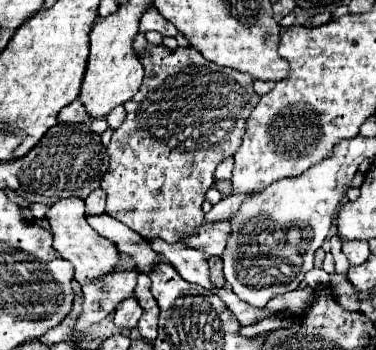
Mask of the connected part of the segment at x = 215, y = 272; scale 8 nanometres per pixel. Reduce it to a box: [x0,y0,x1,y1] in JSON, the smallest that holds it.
[208,257,226,287]

